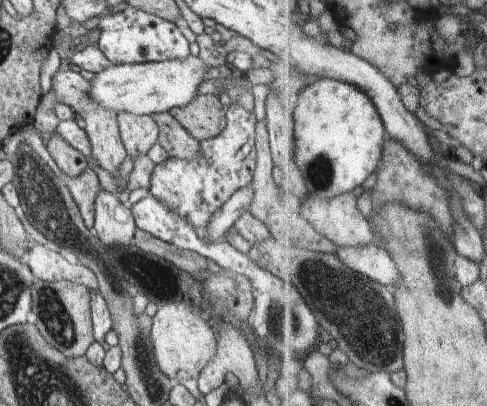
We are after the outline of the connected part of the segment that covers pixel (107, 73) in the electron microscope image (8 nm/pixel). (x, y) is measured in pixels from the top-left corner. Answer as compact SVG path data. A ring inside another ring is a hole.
M190 55L184 60L166 60L136 64L110 65L104 72L96 73L89 82L89 100L96 105L110 108L117 113L127 112L135 115L152 115L183 107L198 96L206 73L211 69L199 56Z

